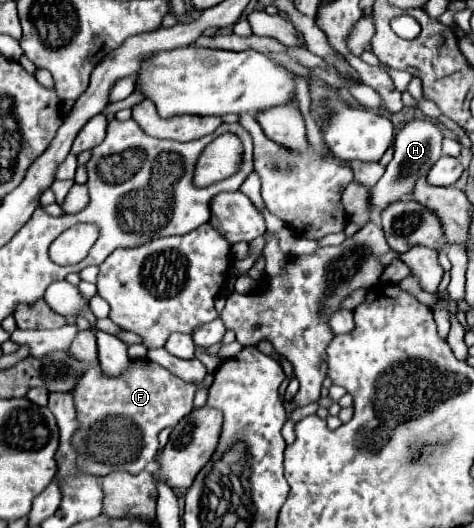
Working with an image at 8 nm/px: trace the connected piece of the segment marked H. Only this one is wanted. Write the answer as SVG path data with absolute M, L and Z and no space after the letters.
M412 119L396 133L394 159L388 163L382 179L374 185L374 189L370 189L370 203L376 213L380 213L390 203L408 199L408 195L412 195L416 179L426 175L430 171L430 167L442 157L442 139L444 137L442 137L438 125L432 123L430 119Z

